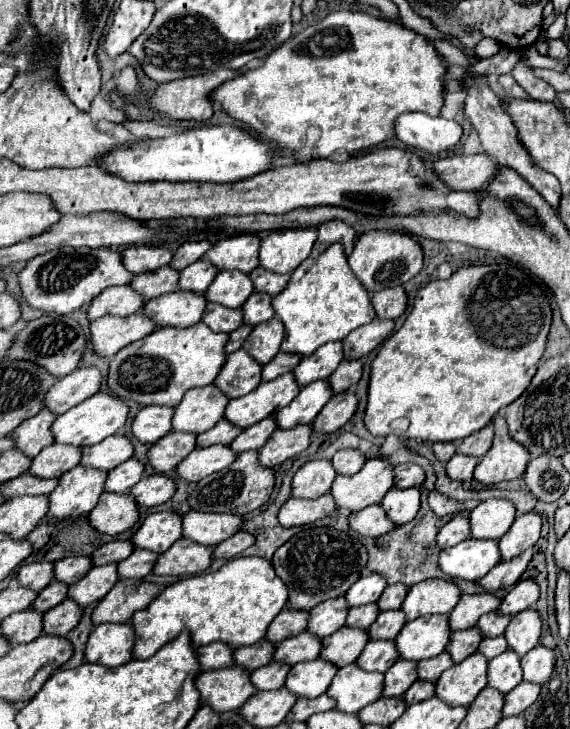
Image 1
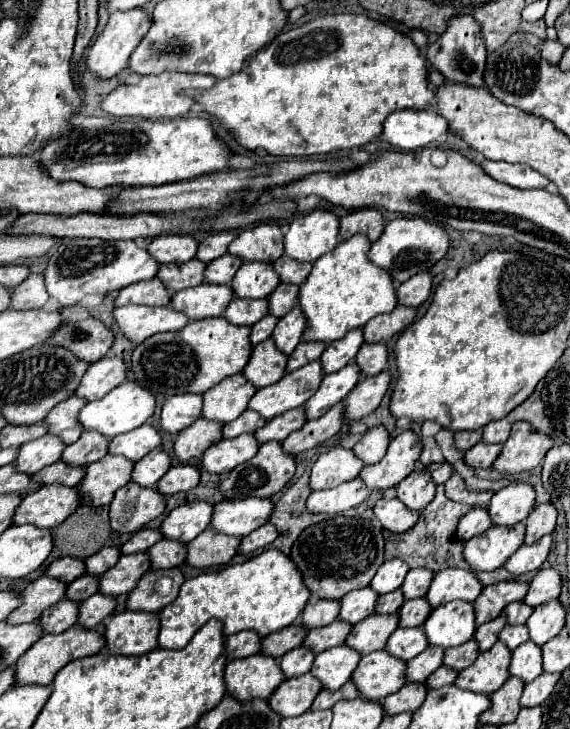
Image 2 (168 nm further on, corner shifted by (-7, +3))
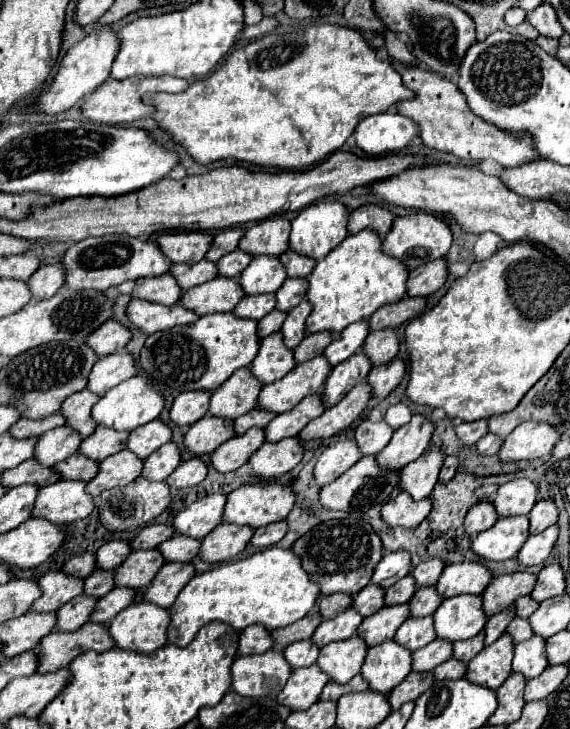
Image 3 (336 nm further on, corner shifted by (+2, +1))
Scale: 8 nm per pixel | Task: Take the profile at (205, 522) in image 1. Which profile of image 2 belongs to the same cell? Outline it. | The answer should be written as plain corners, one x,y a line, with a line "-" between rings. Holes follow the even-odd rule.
245,499
245,501
223,501
213,507
211,525
215,531
245,537
263,523
267,523
271,515
273,503
269,499

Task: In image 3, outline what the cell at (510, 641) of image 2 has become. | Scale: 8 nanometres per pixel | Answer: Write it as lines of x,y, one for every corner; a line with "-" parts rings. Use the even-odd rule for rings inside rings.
514,617
506,631
514,637
514,643
520,643
520,641
530,639
530,637
534,635
534,631
532,631
532,627
530,627
528,619
520,619
520,617

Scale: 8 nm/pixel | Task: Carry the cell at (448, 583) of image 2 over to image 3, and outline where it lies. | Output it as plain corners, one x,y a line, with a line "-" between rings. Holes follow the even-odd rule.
478,561
452,563
452,565
446,565
436,587
444,599
454,595
464,595
464,593
480,595
488,587
492,577
494,577
492,571

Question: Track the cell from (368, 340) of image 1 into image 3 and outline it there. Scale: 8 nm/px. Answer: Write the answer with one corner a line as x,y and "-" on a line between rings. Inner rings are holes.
404,297
398,303
388,303
370,317
370,331
382,327
400,327
402,323
418,317
426,309
426,297

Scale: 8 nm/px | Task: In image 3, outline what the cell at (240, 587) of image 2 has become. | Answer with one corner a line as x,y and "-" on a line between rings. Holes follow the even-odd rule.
268,547
246,559
222,563
212,571
198,573
178,595
176,605
170,609
172,625
168,631
170,643
186,647
198,629
212,621
222,621
242,631
248,625
260,623
268,631
286,627
298,621
316,605
320,597
318,585
310,581
302,569
302,561
296,559
294,551
-
176,633
180,637
176,637

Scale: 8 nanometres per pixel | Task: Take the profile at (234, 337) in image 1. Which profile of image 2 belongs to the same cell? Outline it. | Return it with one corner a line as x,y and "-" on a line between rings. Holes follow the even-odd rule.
265,315
261,321
257,321
253,327
251,327
251,345
257,345
261,343
263,339
269,339
271,333
273,333
273,327
275,327
277,319
271,317
271,315

